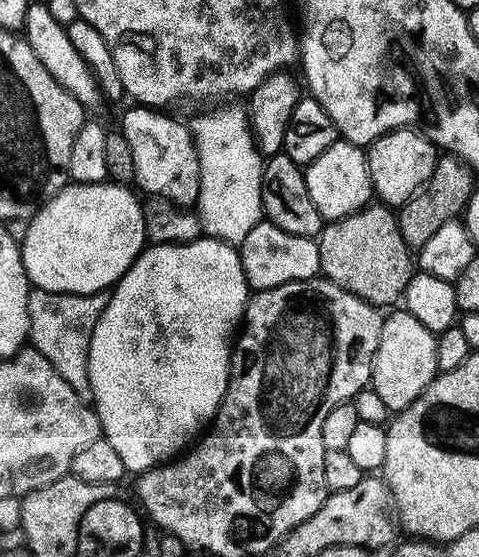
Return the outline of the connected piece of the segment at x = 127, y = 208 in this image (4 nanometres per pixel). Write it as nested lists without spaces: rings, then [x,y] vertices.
[[[104,183],[101,185],[68,184],[52,201],[40,208],[26,226],[27,238],[21,246],[25,271],[36,290],[52,295],[91,297],[94,293],[107,293],[135,266],[135,260],[148,248],[147,228],[143,201],[131,194],[126,185]]]

